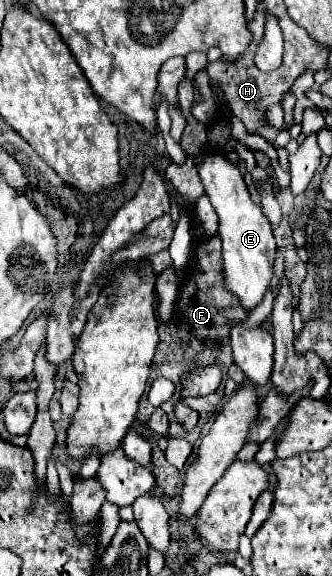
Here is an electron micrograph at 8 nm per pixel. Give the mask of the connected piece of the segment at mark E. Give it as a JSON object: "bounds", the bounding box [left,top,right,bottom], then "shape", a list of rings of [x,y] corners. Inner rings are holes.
{"bounds":[200,147,276,307],"shape":[[[208,147],[202,151],[206,157],[200,165],[200,179],[204,185],[210,203],[214,205],[220,217],[220,237],[224,249],[224,277],[226,287],[238,295],[244,307],[256,307],[264,293],[268,291],[270,279],[274,275],[272,265],[276,259],[276,241],[272,235],[272,225],[262,211],[262,205],[256,205],[250,197],[248,185],[236,163],[232,163],[226,153],[218,151],[216,147]]]}

